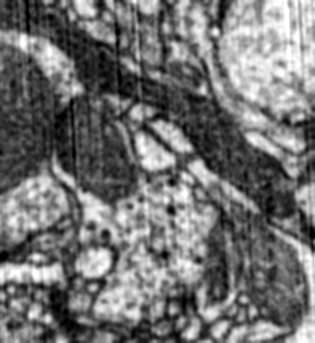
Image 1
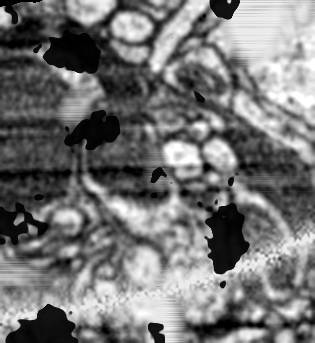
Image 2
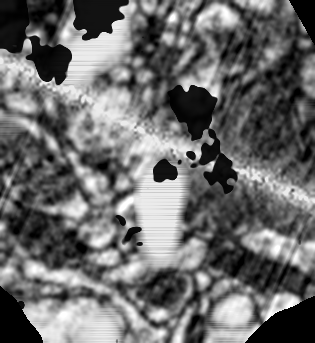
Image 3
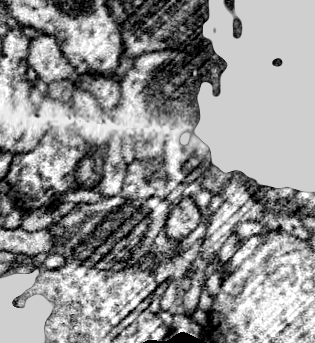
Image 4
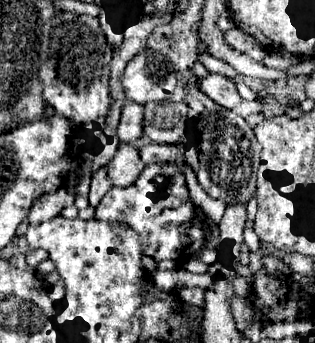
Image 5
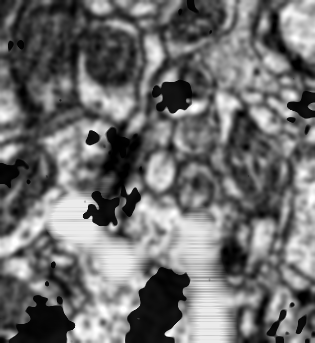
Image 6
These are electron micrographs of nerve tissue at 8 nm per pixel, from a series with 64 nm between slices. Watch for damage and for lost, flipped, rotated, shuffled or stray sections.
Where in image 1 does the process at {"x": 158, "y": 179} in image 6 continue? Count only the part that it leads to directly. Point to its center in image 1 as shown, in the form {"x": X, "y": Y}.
{"x": 93, "y": 263}

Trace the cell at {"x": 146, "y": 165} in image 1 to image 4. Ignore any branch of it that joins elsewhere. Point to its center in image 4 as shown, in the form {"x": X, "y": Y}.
{"x": 186, "y": 153}

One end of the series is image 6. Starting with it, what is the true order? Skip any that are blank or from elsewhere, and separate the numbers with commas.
6, 5, 4, 3, 2, 1

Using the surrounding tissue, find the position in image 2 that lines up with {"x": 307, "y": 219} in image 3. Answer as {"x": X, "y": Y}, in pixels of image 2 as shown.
{"x": 33, "y": 78}

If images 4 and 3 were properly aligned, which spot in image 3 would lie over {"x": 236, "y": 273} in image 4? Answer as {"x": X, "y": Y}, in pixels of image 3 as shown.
{"x": 59, "y": 308}

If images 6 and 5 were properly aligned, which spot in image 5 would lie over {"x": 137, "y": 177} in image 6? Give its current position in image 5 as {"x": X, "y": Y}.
{"x": 107, "y": 165}

